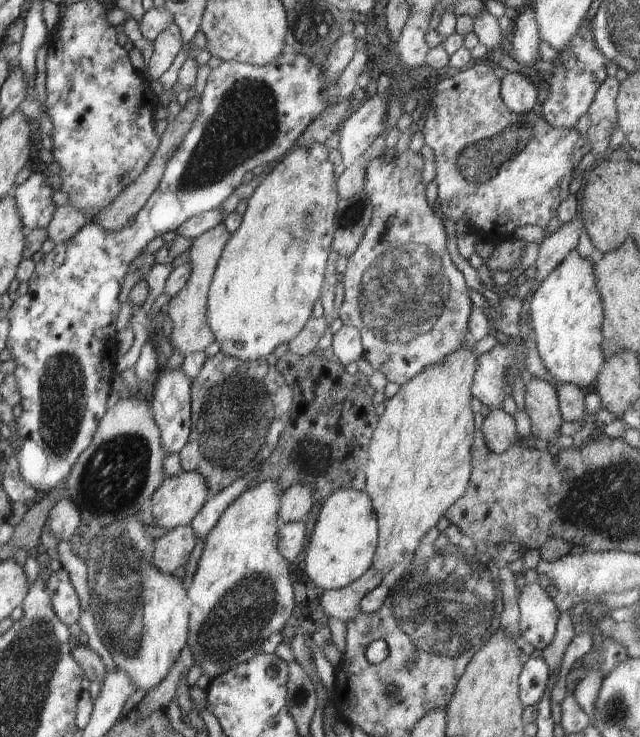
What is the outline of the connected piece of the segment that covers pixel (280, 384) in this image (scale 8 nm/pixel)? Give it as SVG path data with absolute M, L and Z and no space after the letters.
M222 351L206 358L200 373L190 384L192 428L186 446L179 452L183 470L200 472L200 476L204 476L206 480L210 496L230 486L238 478L255 473L264 461L268 461L286 428L286 420L290 418L292 394L285 378L266 360L244 362Z

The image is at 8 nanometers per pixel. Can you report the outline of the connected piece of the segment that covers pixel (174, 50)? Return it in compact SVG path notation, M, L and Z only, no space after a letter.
M172 22L166 30L163 30L154 41L154 51L150 59L147 71L142 71L146 82L158 80L168 68L178 52L183 48L180 28Z

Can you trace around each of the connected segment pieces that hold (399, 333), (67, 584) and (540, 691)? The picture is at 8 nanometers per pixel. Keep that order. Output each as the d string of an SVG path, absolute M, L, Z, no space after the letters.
M406 147L404 152L395 155L389 153L385 156L379 156L371 160L363 160L364 167L364 189L363 193L372 201L372 218L368 228L364 232L364 236L356 248L356 252L352 256L347 257L347 267L340 276L340 283L343 290L343 298L340 300L342 304L335 311L335 317L340 319L343 325L353 326L360 332L361 341L364 347L364 358L368 360L369 365L375 371L382 372L386 376L388 382L396 382L399 385L412 380L420 370L424 370L426 366L432 366L436 362L440 362L442 358L454 354L462 344L469 338L468 318L472 310L473 303L468 296L468 286L464 281L464 275L456 267L450 254L448 254L447 234L443 227L443 218L441 214L434 212L426 200L426 186L422 183L422 169L424 168L423 158L421 154L416 154L412 149Z
M61 568L56 573L51 572L50 578L46 581L46 594L50 596L56 616L66 626L78 622L81 604L66 570Z
M525 657L522 672L518 677L519 699L523 708L538 706L548 689L548 678L551 676L544 658Z

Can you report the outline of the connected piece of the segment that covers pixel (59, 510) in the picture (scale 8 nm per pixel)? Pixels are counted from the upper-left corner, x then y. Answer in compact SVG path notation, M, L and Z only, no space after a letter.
M66 495L60 499L48 515L46 530L52 532L58 540L68 540L77 534L77 528L81 521L81 512L76 504Z

